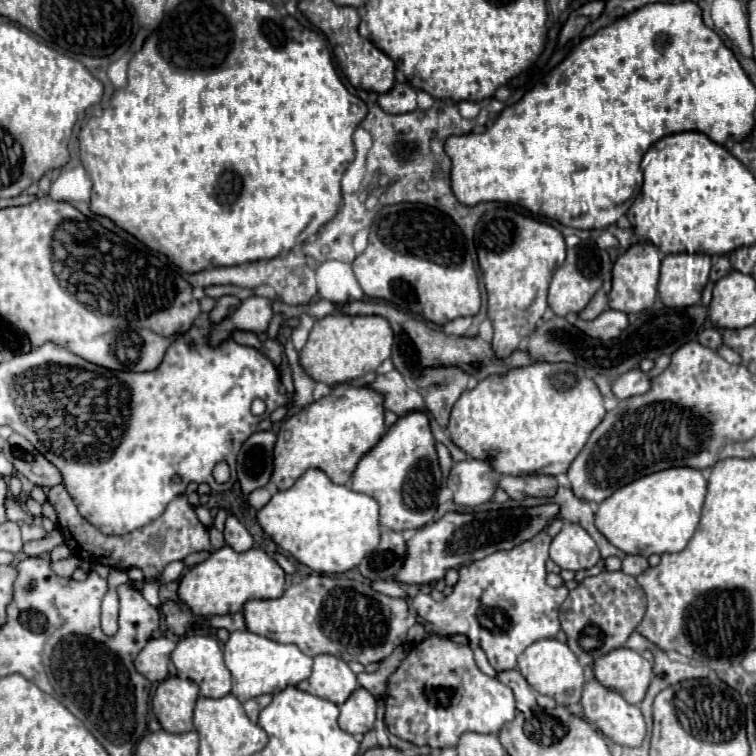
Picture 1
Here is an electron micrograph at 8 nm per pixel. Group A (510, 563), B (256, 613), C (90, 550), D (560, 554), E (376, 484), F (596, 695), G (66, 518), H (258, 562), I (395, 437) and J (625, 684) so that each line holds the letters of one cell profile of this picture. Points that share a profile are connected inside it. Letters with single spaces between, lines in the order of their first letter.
A
B
C G
D
E I
F
H
J

